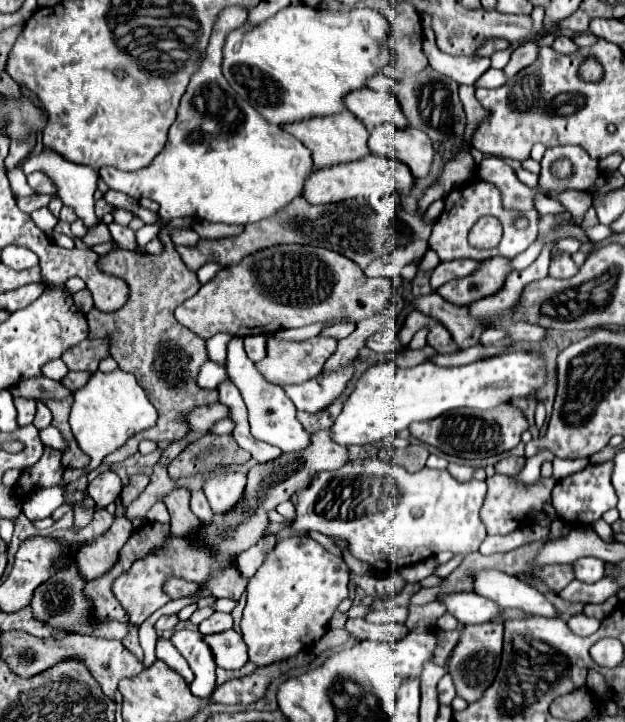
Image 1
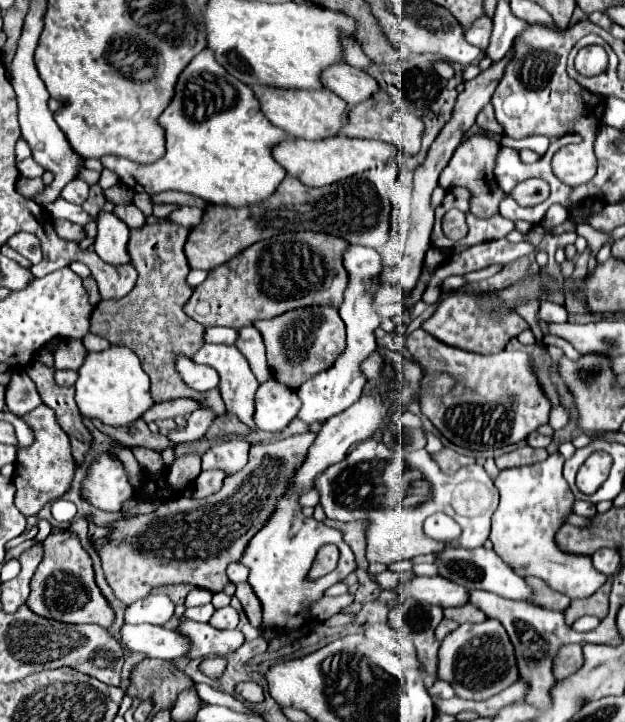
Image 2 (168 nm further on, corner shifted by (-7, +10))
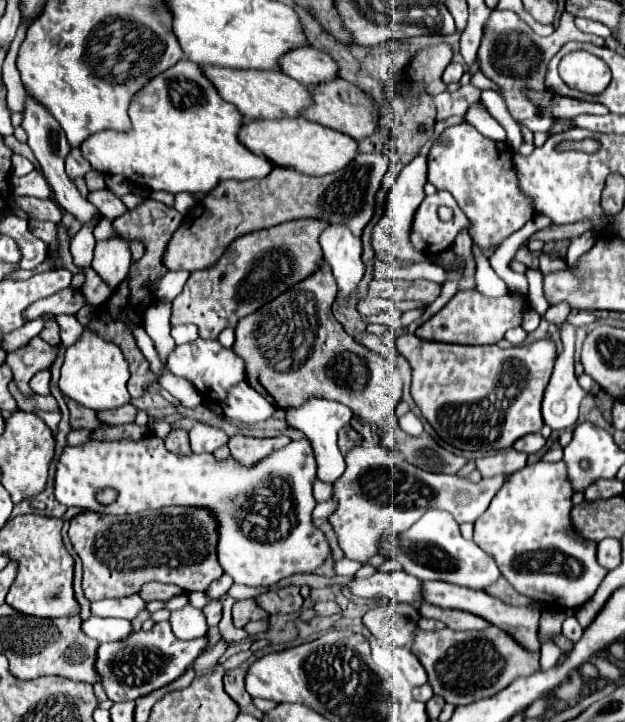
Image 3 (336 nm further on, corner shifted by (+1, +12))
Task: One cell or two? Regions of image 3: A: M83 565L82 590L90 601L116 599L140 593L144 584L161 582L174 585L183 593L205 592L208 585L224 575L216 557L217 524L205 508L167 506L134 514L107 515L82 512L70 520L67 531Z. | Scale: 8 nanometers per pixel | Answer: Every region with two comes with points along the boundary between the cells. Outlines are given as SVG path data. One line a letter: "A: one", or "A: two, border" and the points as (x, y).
A: one

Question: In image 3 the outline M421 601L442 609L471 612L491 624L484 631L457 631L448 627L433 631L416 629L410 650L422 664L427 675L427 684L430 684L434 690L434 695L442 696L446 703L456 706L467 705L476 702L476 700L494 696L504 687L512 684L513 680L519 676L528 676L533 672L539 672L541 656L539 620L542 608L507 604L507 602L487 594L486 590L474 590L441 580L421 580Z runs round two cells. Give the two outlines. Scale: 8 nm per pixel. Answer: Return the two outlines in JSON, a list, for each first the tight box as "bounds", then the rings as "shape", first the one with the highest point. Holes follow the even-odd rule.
[{"bounds":[421,580,542,652],"shape":[[[421,580],[421,601],[425,604],[433,605],[433,607],[464,610],[464,612],[476,614],[476,616],[480,616],[490,622],[491,625],[497,626],[497,628],[510,634],[523,648],[534,652],[541,651],[539,620],[542,608],[507,604],[507,602],[487,594],[486,590],[474,590],[441,580]]]},{"bounds":[410,625,541,706],"shape":[[[491,625],[484,631],[457,631],[451,628],[424,631],[417,628],[414,640],[410,646],[411,652],[418,657],[427,675],[427,684],[430,684],[434,695],[442,696],[446,703],[463,706],[489,696],[494,696],[504,687],[512,684],[519,676],[528,676],[539,672],[541,651],[530,651],[516,642],[515,638],[497,626]]]}]

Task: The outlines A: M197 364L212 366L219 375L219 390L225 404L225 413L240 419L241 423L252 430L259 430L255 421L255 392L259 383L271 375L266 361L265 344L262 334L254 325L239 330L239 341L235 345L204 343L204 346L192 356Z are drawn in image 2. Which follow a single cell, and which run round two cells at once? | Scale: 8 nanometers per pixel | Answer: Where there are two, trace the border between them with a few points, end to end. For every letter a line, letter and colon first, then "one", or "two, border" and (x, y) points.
A: two, border (235, 345), (248, 362), (251, 372), (259, 382)

